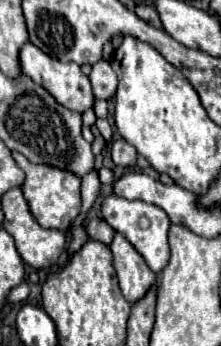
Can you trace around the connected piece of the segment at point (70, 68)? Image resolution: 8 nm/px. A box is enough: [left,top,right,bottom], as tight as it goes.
[20,44,94,112]

